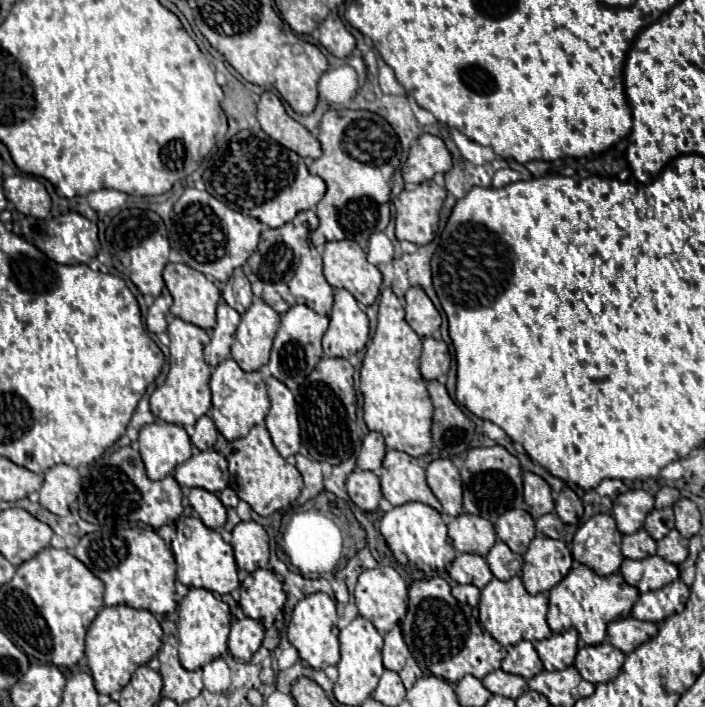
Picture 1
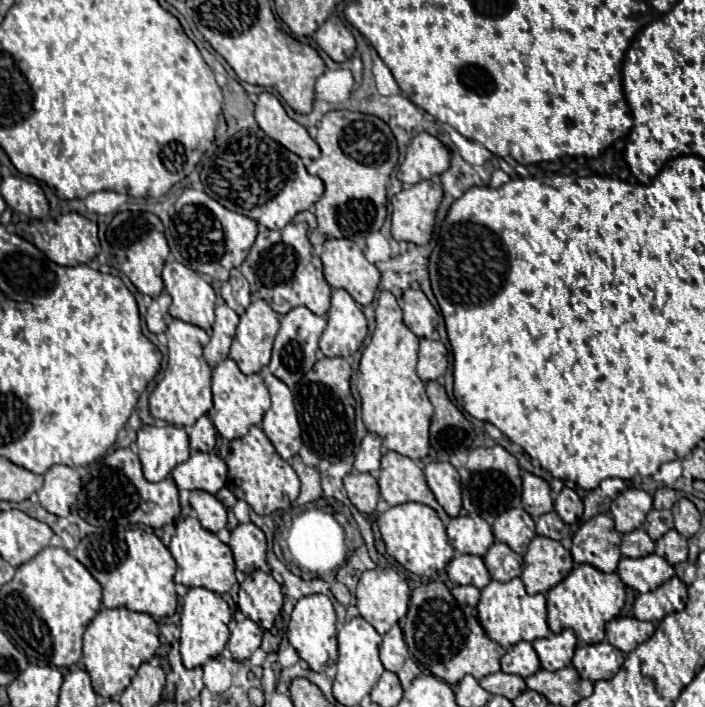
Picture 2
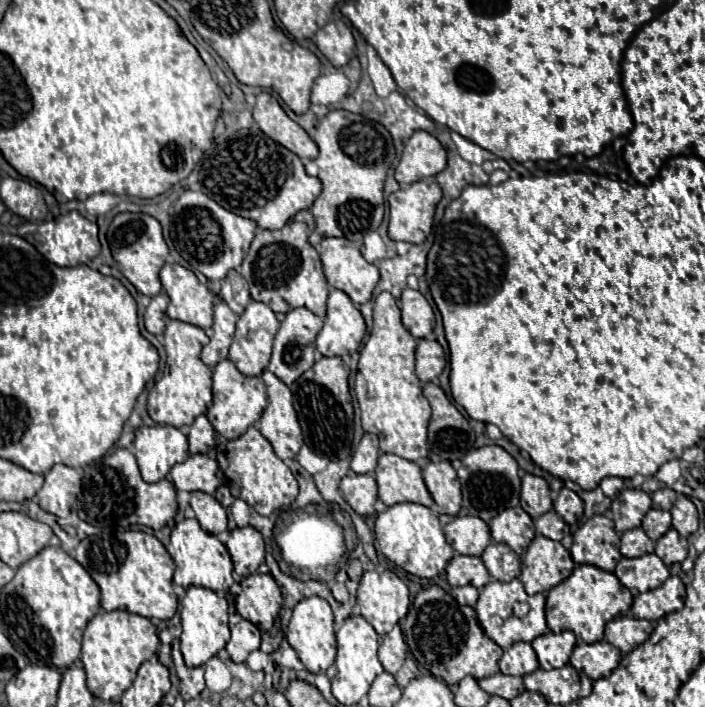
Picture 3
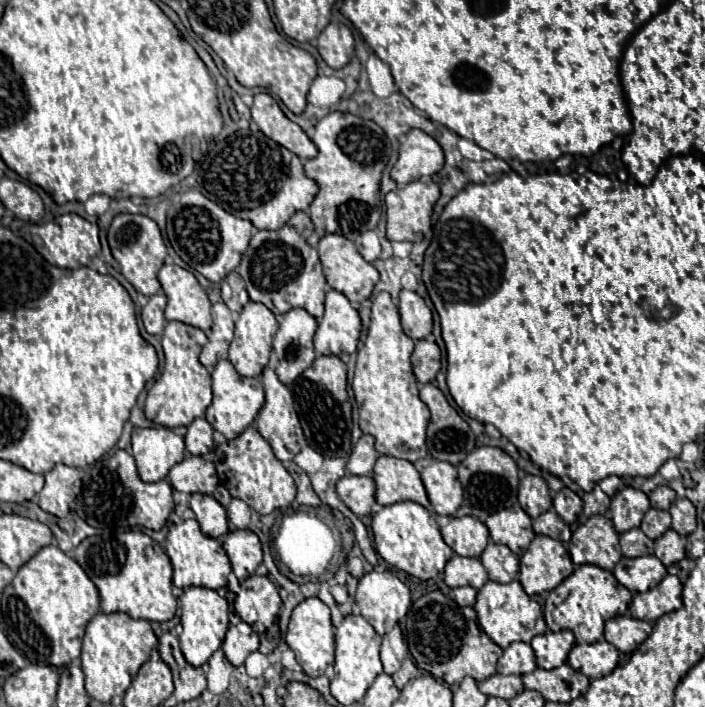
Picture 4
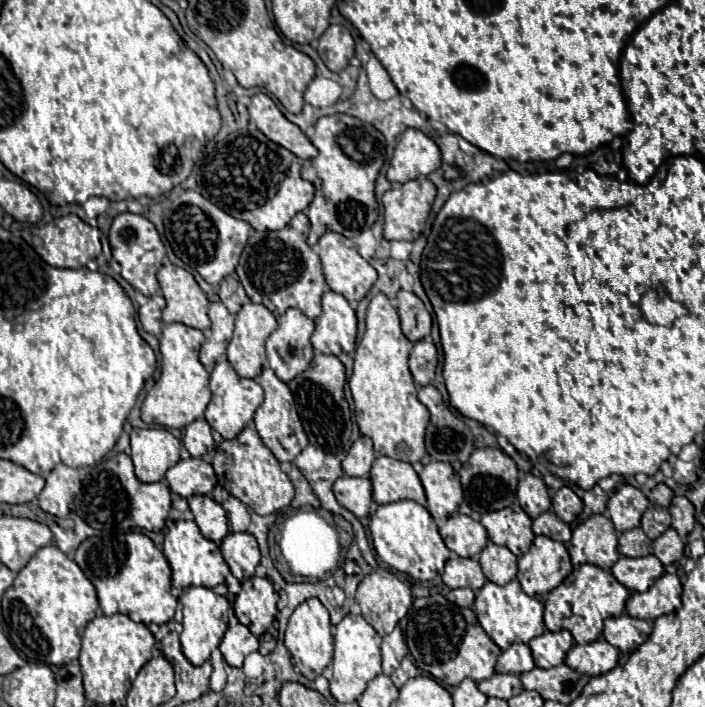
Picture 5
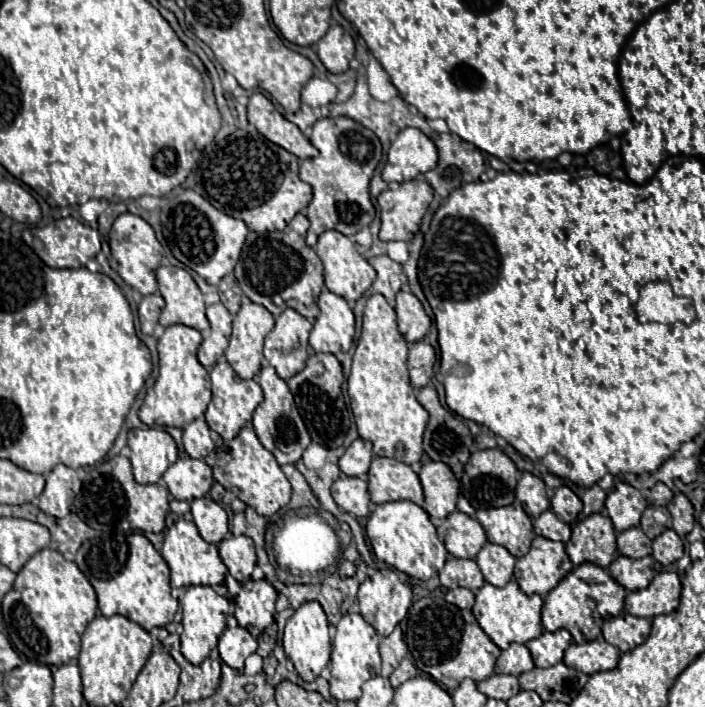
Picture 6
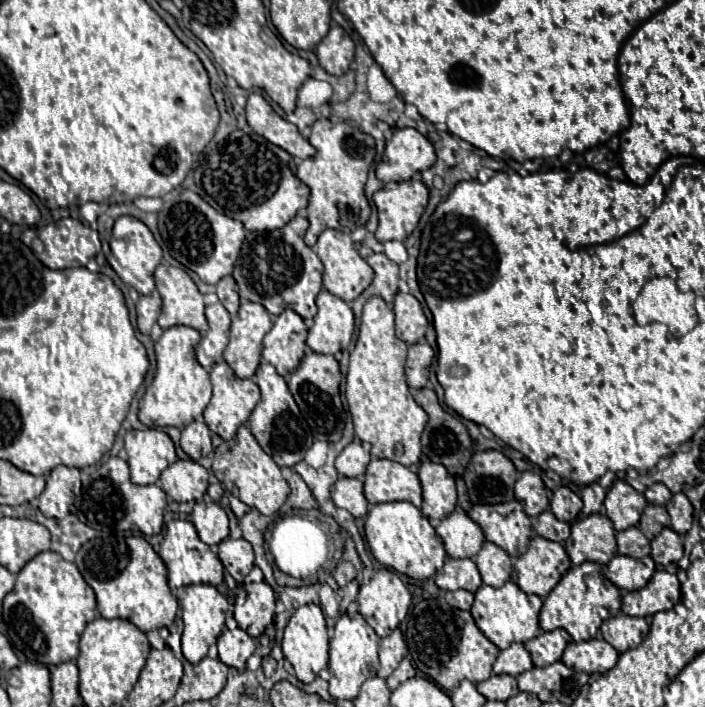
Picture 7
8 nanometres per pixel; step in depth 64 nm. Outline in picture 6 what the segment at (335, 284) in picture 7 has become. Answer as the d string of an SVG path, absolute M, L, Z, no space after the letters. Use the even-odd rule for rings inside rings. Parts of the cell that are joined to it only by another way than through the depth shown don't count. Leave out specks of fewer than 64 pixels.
M328 230L324 234L318 236L318 242L314 246L316 254L320 256L322 264L324 264L324 280L326 280L326 288L338 296L342 296L348 302L356 302L362 292L366 292L370 288L370 284L376 278L376 270L366 262L366 258L362 258L354 246L354 242L336 232L336 230Z

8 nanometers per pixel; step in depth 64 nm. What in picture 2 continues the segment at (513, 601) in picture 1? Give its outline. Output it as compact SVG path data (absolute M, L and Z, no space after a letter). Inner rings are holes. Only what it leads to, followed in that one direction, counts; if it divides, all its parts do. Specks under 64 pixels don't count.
M512 578L510 582L492 580L482 588L482 596L478 602L478 620L486 634L498 642L502 648L508 648L520 640L534 642L538 638L550 636L550 628L546 624L546 598L544 594L526 594L520 578Z

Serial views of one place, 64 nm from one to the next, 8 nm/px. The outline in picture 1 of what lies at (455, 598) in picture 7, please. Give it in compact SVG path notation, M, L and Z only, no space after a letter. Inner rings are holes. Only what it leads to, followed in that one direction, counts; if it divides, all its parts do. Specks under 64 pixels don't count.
M466 584L466 586L454 586L452 588L452 594L458 602L464 602L464 604L470 604L470 606L478 606L478 600L480 600L480 590L472 584Z

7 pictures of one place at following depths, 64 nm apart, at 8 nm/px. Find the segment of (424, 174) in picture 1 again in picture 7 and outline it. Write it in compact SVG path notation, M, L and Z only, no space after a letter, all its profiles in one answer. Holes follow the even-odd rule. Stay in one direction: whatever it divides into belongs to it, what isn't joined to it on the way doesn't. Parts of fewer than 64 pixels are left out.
M402 128L386 140L382 160L376 166L376 178L382 182L404 182L414 172L430 168L434 160L432 144L414 128Z

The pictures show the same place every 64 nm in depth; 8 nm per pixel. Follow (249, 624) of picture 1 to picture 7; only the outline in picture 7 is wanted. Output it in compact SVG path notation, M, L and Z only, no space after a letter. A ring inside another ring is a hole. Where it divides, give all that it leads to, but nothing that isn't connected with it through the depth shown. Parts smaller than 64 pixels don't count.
M240 628L224 630L218 638L218 658L230 668L244 670L246 660L254 654L254 648L256 648L254 638L250 638Z

